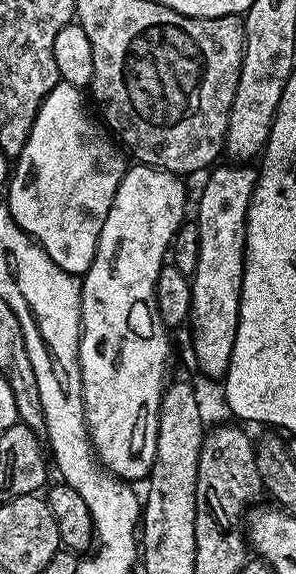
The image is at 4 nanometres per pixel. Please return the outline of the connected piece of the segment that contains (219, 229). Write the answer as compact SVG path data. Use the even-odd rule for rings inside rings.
M217 164L208 171L207 177L209 179L205 182L205 187L201 190L201 199L197 202L197 215L195 221L197 224L197 231L199 232L199 264L195 264L195 272L191 275L191 312L189 313L188 325L193 326L193 358L197 361L197 366L209 378L217 378L217 380L224 379L226 372L229 371L231 364L231 352L235 348L235 332L239 324L239 304L241 303L241 277L245 271L245 225L247 224L247 212L249 205L253 199L253 190L257 187L256 169L252 170L252 165L249 164L228 164L229 166L221 166Z

